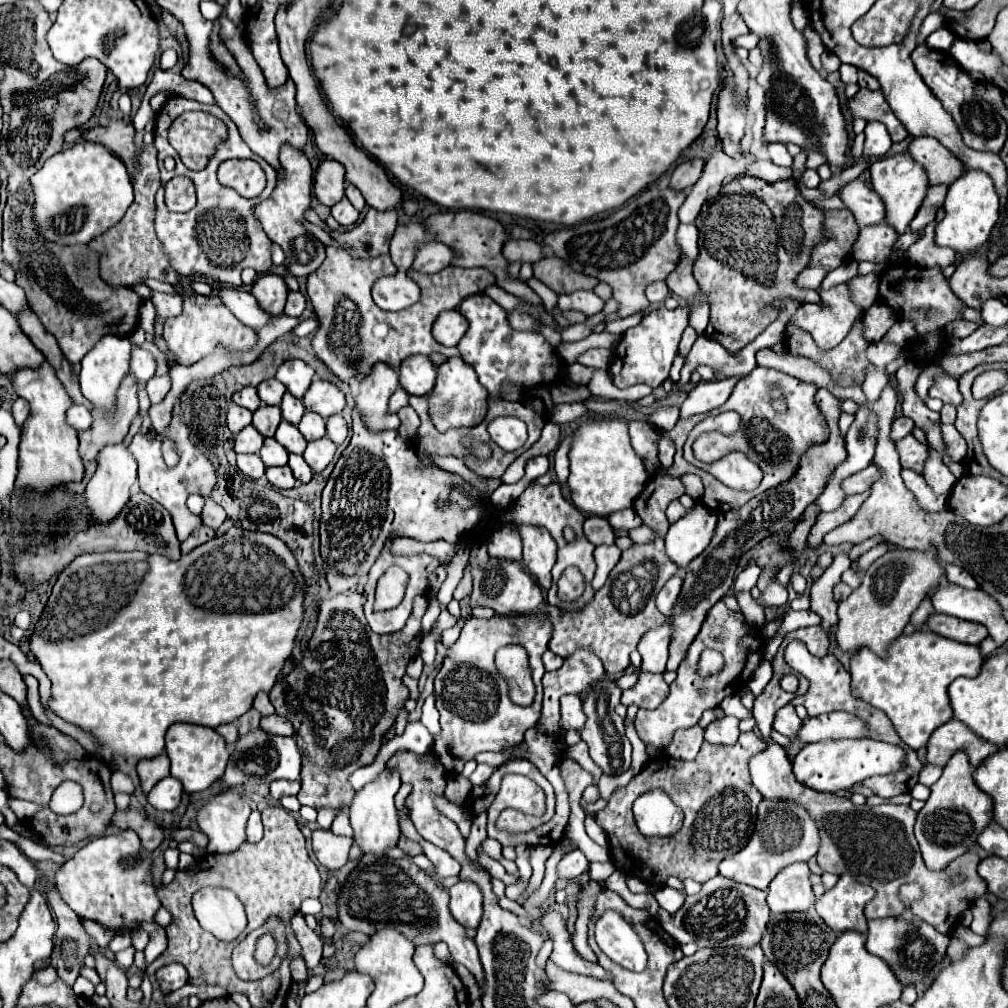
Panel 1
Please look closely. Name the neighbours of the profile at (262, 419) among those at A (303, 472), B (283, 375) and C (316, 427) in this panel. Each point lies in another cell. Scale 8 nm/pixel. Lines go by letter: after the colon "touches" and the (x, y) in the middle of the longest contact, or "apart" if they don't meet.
A: apart
B: apart
C: apart

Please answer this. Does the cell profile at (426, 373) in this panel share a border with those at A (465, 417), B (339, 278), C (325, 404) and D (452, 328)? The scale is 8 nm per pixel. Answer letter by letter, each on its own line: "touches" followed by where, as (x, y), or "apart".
A: touches (434, 383)
B: touches (409, 356)
C: apart
D: apart

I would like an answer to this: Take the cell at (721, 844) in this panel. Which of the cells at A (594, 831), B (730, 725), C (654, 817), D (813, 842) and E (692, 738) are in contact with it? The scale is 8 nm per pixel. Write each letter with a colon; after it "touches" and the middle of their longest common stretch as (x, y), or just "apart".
A: touches (602, 830)
B: touches (723, 744)
C: touches (672, 802)
D: touches (746, 841)
E: touches (684, 759)

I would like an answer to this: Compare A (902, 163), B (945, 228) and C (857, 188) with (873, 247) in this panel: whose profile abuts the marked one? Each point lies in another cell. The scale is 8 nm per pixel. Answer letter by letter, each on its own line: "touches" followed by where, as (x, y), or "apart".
A: touches (893, 227)
B: apart
C: touches (871, 225)

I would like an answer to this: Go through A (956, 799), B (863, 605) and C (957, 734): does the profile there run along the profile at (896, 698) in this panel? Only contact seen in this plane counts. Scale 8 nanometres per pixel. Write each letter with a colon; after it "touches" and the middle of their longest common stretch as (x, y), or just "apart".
A: apart
B: touches (875, 652)
C: touches (936, 728)

